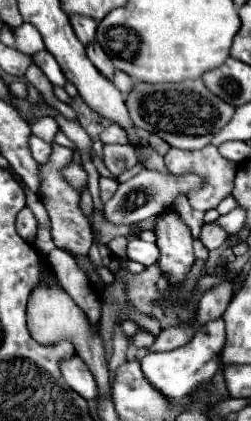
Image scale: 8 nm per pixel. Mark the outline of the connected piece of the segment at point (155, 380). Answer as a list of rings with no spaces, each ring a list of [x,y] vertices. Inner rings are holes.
[[[215,319],[205,323],[187,345],[167,353],[147,353],[141,359],[141,369],[147,381],[151,381],[151,385],[155,385],[155,389],[159,389],[163,397],[167,397],[167,401],[175,403],[187,397],[199,383],[213,379],[215,371],[219,369],[219,357],[223,345],[225,345],[225,323],[223,319]]]

